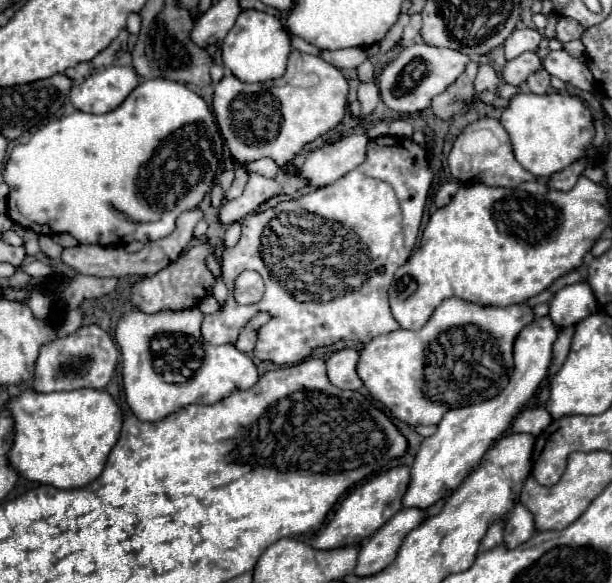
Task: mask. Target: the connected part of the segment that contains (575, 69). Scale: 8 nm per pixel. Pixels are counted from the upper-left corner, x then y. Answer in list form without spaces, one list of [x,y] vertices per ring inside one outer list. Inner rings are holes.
[[[556,50],[550,52],[544,60],[542,66],[548,74],[558,76],[560,80],[564,80],[566,84],[572,84],[584,92],[592,92],[594,90],[594,78],[588,70],[588,66],[584,62],[580,62],[578,58],[570,56],[564,50]]]

